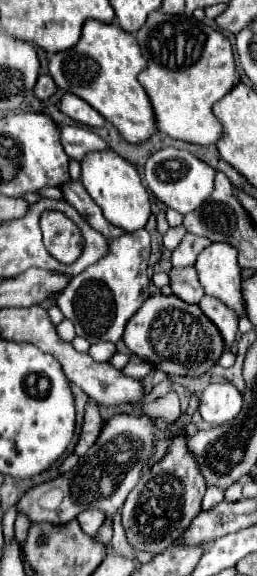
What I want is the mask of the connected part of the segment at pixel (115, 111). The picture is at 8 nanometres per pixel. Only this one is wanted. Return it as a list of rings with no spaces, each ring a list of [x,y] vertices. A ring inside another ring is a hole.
[[[87,20],[79,44],[51,56],[49,72],[59,88],[83,98],[105,120],[109,120],[121,138],[125,138],[129,144],[143,144],[157,134],[151,100],[137,82],[137,74],[145,66],[147,60],[143,58],[133,34],[121,30],[117,24]]]

